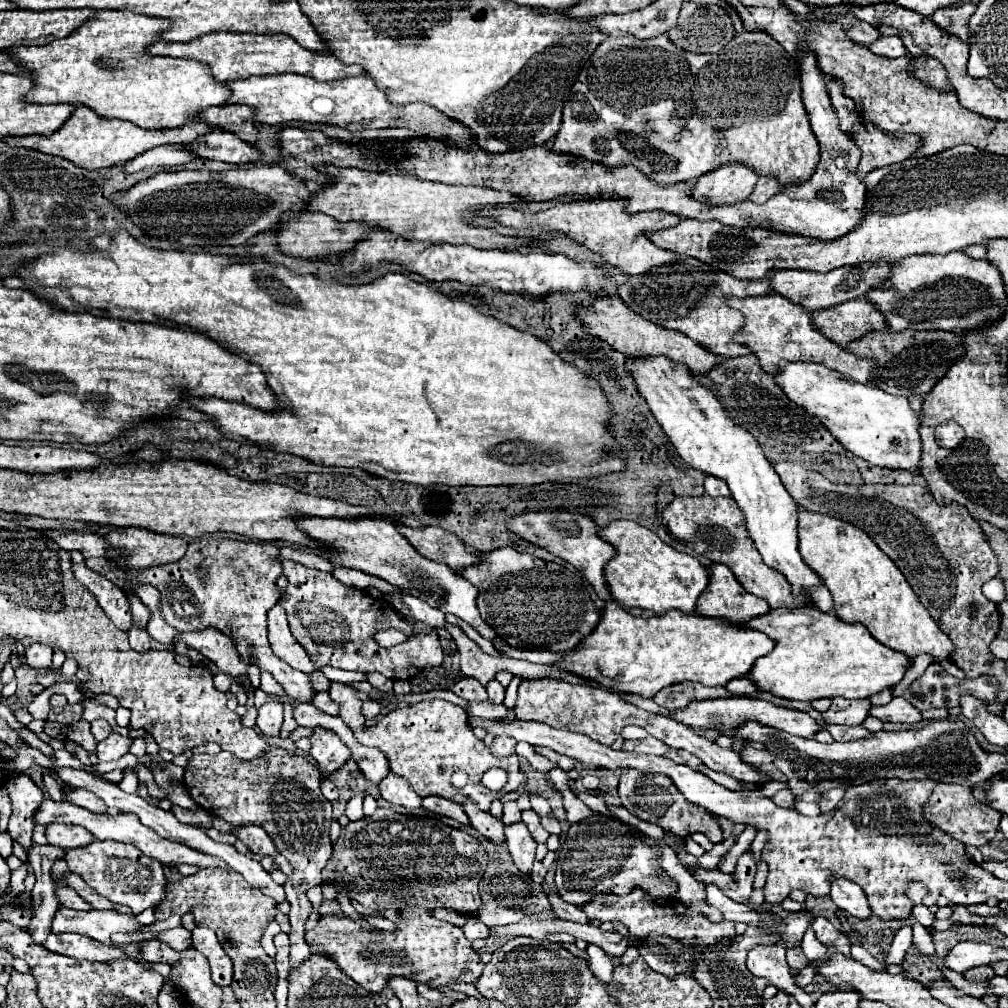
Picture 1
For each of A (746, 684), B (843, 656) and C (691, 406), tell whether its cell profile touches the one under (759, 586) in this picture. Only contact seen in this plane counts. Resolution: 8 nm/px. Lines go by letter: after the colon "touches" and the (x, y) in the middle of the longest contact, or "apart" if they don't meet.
A: apart
B: touches (792, 607)
C: touches (760, 553)

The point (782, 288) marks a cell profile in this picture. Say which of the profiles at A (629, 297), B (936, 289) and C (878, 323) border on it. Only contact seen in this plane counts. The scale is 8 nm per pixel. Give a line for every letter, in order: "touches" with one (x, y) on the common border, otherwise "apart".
A: touches (770, 283)
B: touches (882, 283)
C: touches (837, 304)

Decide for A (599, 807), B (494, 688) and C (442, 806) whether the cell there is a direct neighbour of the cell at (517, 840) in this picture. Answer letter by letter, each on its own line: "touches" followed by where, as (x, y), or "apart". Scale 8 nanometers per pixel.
A: apart
B: apart
C: apart

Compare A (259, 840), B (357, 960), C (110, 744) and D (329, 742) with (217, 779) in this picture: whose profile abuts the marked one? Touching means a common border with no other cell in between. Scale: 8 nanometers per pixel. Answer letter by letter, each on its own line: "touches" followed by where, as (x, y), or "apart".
A: touches (264, 830)
B: touches (305, 940)
C: apart
D: touches (320, 772)

